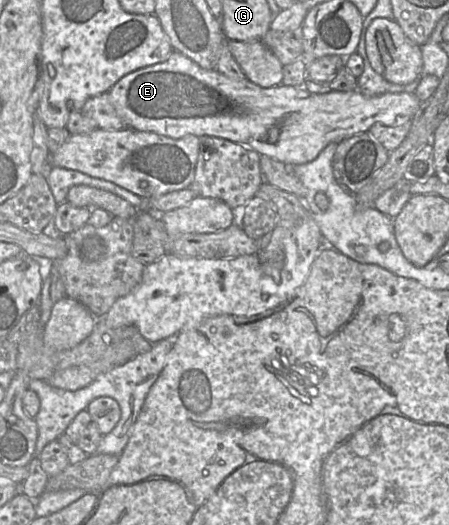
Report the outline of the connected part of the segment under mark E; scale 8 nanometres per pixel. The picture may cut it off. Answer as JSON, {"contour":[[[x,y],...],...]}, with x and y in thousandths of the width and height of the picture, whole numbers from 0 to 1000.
{"contour":[[[385,99],[376,107],[376,110],[363,118],[301,133],[274,145],[245,168],[245,171],[238,177],[243,181],[243,190],[254,202],[263,221],[278,234],[281,238],[278,244],[292,244],[305,250],[341,251],[341,253],[372,259],[388,265],[405,263],[414,257],[434,257],[441,261],[465,259],[465,261],[494,263],[523,272],[539,274],[557,284],[568,286],[581,297],[595,297],[639,316],[659,316],[659,314],[693,309],[735,272],[753,274],[762,267],[780,263],[788,257],[804,255],[804,253],[820,253],[824,244],[835,236],[851,234],[864,240],[893,238],[915,229],[915,225],[922,221],[922,217],[933,208],[940,196],[922,181],[922,177],[906,177],[906,175],[857,177],[842,183],[820,183],[808,179],[797,170],[786,173],[775,173],[775,175],[737,173],[733,177],[710,179],[710,177],[693,177],[675,164],[653,166],[653,164],[621,162],[606,168],[586,168],[581,164],[575,164],[561,158],[552,150],[548,150],[546,154],[523,154],[499,145],[497,141],[488,139],[479,131],[472,131],[472,133],[452,131],[419,109],[394,99]]]}

